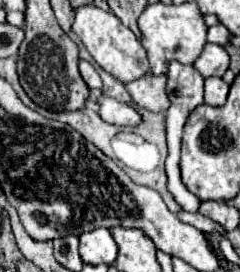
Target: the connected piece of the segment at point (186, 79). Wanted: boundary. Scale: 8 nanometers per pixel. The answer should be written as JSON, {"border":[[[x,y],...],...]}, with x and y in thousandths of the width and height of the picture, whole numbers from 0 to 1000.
{"border":[[[717,224],[708,246],[700,246],[700,268],[692,268],[700,298],[692,298],[692,335],[700,335],[700,364],[708,364],[708,393],[692,408],[692,496],[696,496],[696,540],[700,574],[688,596],[688,629],[700,643],[700,702],[717,710],[725,739],[767,768],[767,776],[792,776],[792,783],[817,783],[825,776],[825,724],[800,717],[767,673],[750,665],[750,559],[758,522],[758,467],[783,438],[783,423],[808,408],[808,393],[842,386],[842,349],[850,349],[850,283],[800,246],[800,239],[758,239],[742,224]]]}

